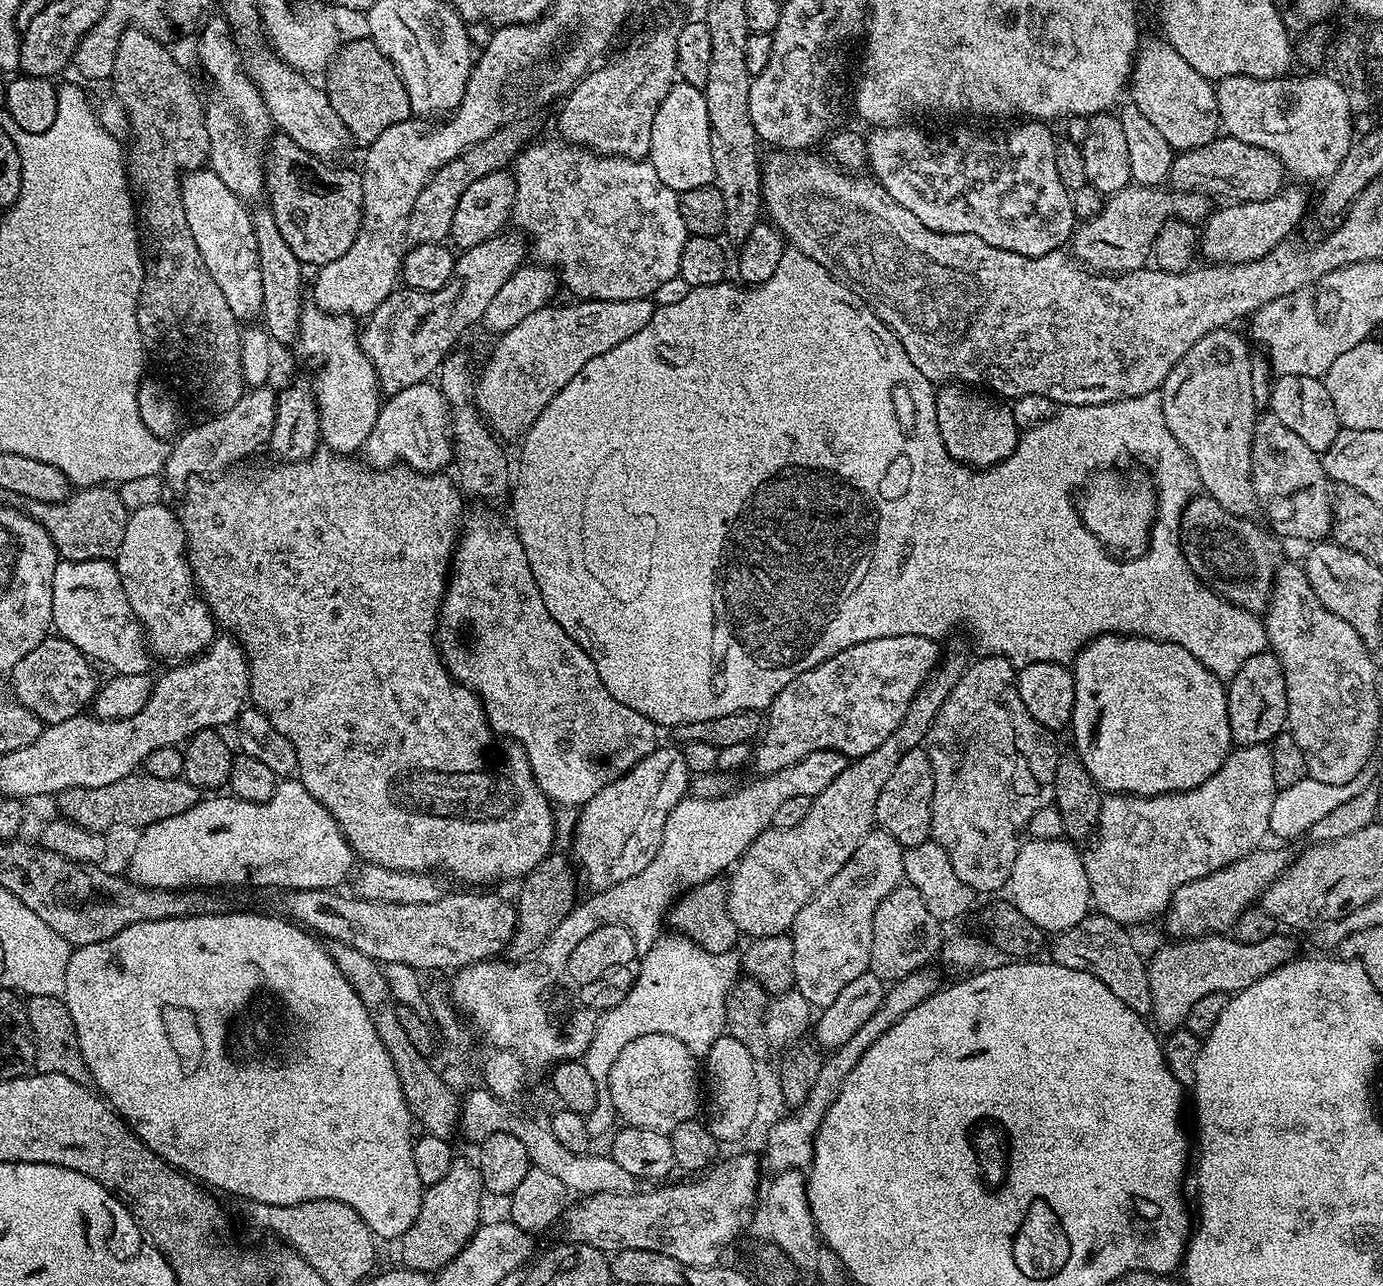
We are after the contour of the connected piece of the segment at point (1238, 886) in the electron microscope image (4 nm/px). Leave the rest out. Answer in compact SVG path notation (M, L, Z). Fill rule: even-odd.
M1268 847L1256 848L1194 882L1178 886L1162 916L1165 930L1172 935L1169 937L1211 936L1232 929L1239 916L1263 897L1264 891L1285 872L1294 859L1294 852L1288 848Z

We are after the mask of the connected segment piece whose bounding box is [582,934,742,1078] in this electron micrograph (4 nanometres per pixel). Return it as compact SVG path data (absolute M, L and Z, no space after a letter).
M665 935L657 940L655 946L644 956L636 980L626 994L626 998L622 998L622 1002L618 1002L618 1006L611 1008L598 1022L594 1038L582 1057L586 1070L590 1070L590 1074L594 1074L597 1078L606 1078L614 1062L622 1054L622 1050L626 1050L630 1042L642 1038L644 1034L665 1032L681 1040L691 1052L697 1054L707 1054L710 1046L714 1046L714 1042L725 1035L726 998L728 991L741 975L741 953L736 950L708 952L702 946L695 944L689 936L671 935Z

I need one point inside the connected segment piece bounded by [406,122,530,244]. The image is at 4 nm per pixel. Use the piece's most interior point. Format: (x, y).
(433, 211)

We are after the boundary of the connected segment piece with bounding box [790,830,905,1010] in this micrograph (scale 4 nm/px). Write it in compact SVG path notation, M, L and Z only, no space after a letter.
M873 830L862 838L850 862L846 862L846 866L842 866L842 870L838 870L838 874L834 874L834 878L830 878L830 882L826 882L818 894L814 894L814 898L810 898L802 910L798 910L790 929L794 946L794 988L802 994L802 998L806 998L806 1002L812 1004L813 1009L830 1006L854 978L869 971L870 946L874 946L874 910L878 910L878 902L882 902L890 890L903 883L904 849L890 834Z

